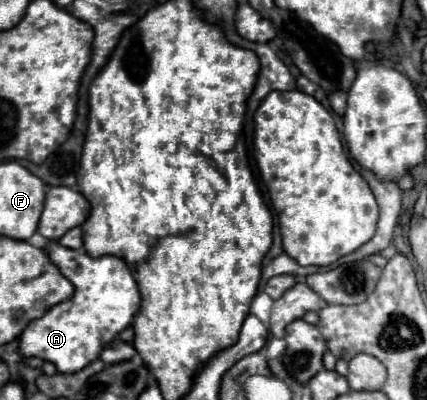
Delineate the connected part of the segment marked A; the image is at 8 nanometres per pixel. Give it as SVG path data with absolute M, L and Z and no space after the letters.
M57 242L45 250L51 262L59 266L61 274L75 284L75 296L49 308L41 318L29 322L29 326L19 336L19 354L37 356L41 360L53 362L59 372L73 374L97 360L103 352L103 346L113 342L115 336L133 322L141 304L141 294L131 270L121 258L91 258L83 250L63 248Z

